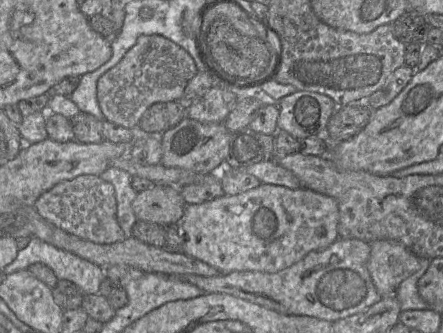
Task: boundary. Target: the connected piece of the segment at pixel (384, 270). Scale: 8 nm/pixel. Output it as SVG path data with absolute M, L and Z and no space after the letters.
M395 241L368 243L367 270L371 280L380 296L393 295L399 284L419 269L420 258Z

